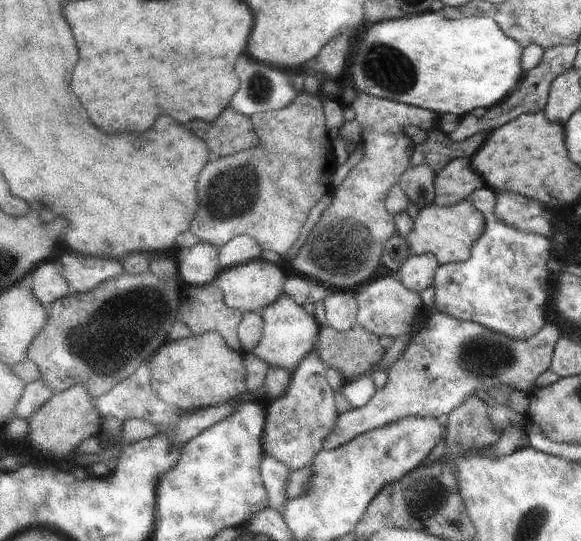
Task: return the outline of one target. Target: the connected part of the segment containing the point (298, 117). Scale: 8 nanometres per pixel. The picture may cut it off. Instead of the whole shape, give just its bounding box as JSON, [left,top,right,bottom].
[189,91,336,255]

